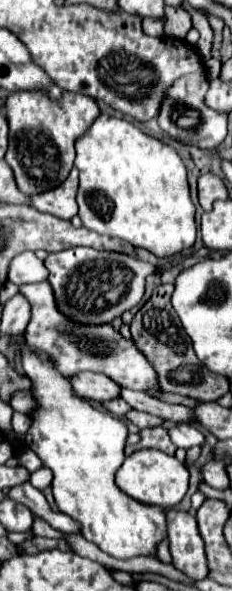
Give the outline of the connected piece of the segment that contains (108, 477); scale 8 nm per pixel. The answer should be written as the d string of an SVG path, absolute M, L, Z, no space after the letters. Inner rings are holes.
M27 348L23 354L23 370L33 382L33 396L37 398L37 414L33 414L33 424L25 436L27 448L31 448L41 460L43 466L53 472L53 496L59 512L71 516L81 524L81 536L113 558L135 558L135 556L157 556L157 544L167 538L167 522L165 512L157 510L157 506L137 506L131 498L125 498L121 490L115 486L115 472L125 460L123 448L127 438L127 424L111 414L95 410L87 402L79 400L69 386L69 378L65 378L59 370L53 370L45 358L33 354Z

